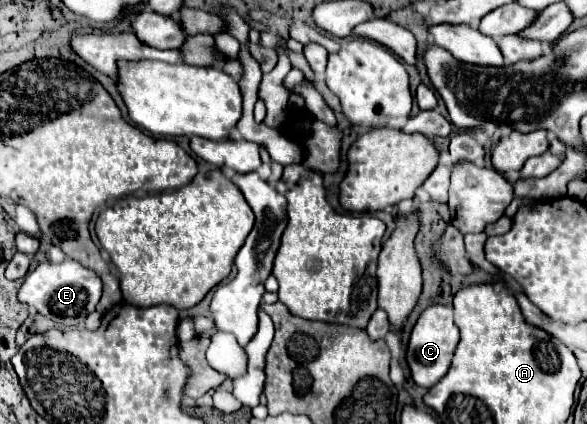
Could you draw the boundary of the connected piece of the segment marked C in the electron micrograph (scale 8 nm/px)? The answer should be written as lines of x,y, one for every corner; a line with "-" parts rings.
433,304
425,308
411,332
411,340
407,348
407,362
413,380
423,388
431,388
433,384
437,384
437,380
449,370
457,342
459,342
459,328
453,322
453,306

